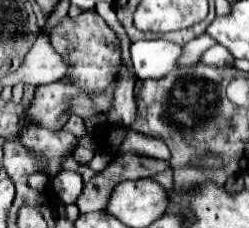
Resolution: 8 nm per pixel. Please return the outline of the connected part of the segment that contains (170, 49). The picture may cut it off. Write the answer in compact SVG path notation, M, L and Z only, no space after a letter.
M140 40L130 46L130 52L138 78L158 80L176 70L182 48L168 40Z

